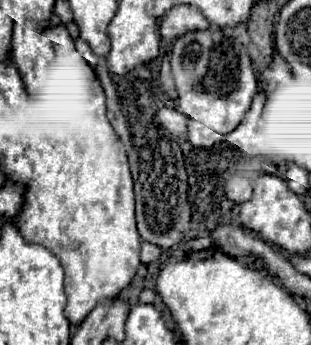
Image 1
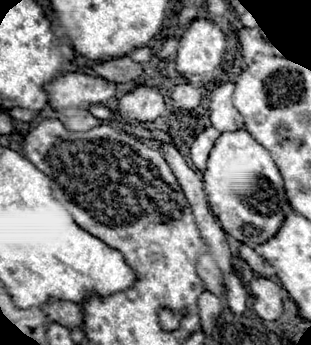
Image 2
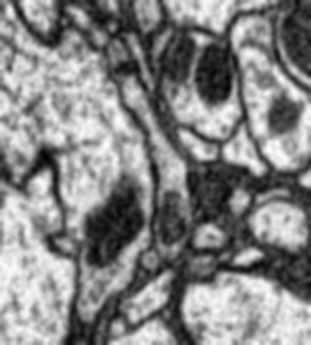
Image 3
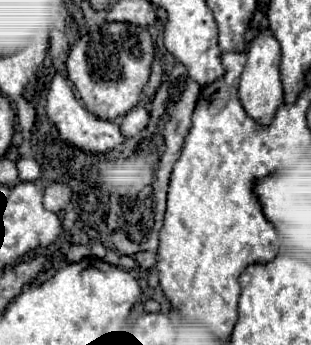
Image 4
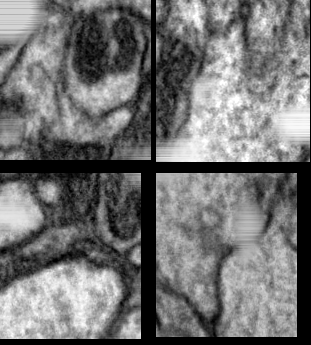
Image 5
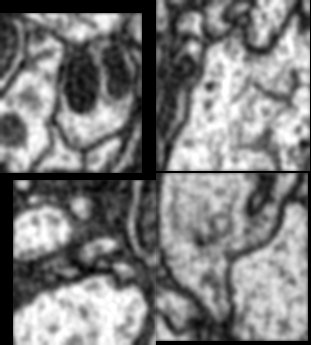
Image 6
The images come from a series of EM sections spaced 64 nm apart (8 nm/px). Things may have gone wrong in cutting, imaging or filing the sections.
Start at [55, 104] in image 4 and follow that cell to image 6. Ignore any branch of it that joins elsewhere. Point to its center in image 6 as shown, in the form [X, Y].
[60, 159]

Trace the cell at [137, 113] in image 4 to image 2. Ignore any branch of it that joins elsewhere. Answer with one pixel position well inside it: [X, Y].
[202, 143]

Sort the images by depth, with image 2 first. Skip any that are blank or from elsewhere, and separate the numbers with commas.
2, 3, 6, 5, 1, 4

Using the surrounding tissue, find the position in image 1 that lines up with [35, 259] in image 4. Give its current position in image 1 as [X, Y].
[263, 250]

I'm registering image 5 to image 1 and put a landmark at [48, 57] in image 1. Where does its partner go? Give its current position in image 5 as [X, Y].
[249, 55]

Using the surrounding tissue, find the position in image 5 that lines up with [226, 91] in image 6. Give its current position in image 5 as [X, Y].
[226, 82]

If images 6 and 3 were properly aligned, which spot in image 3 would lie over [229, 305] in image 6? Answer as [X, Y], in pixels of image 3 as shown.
[77, 309]

